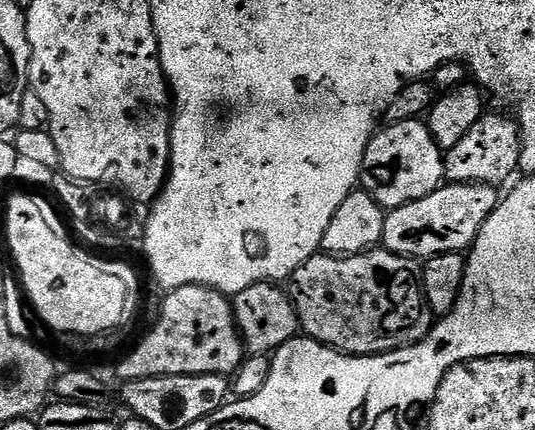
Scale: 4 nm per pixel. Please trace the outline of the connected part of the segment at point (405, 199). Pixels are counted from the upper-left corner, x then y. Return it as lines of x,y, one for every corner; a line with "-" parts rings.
417,118
383,126
370,140
362,162
360,187
384,209
393,209
428,197
443,186
445,179
444,152
436,145
429,126

